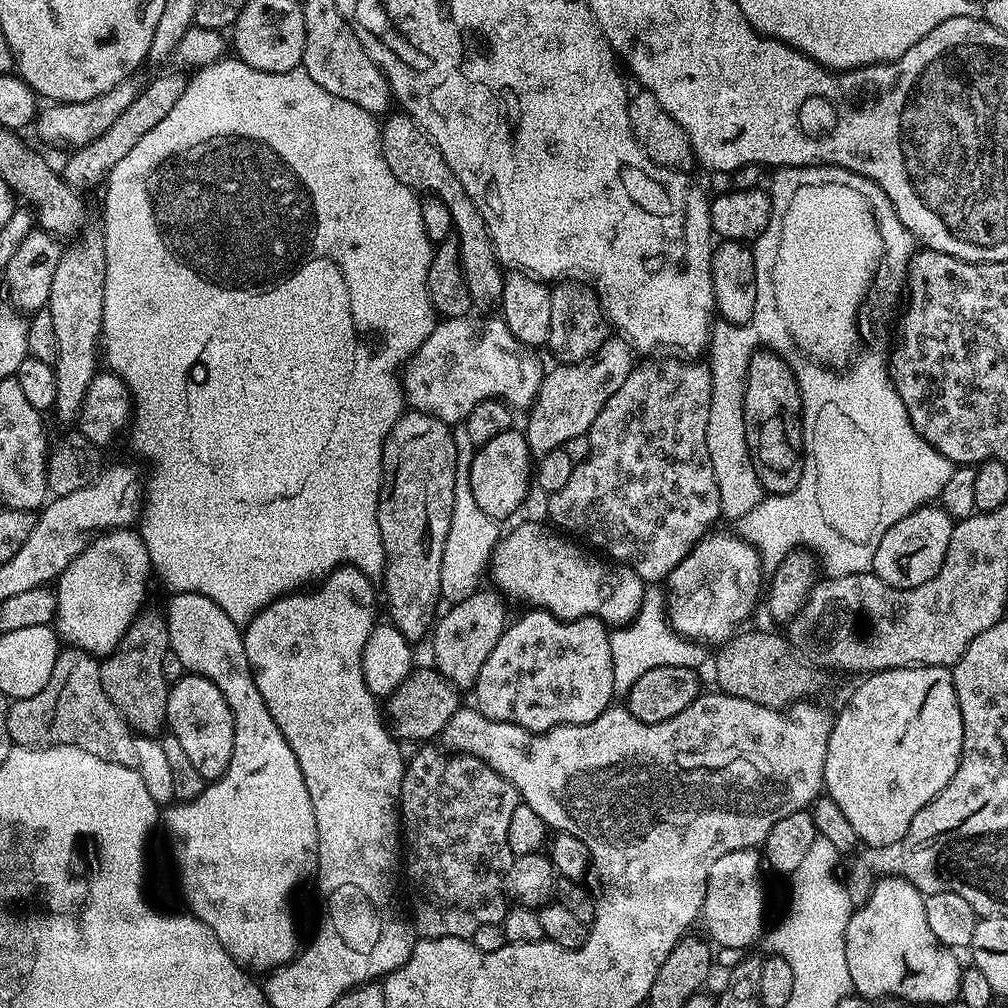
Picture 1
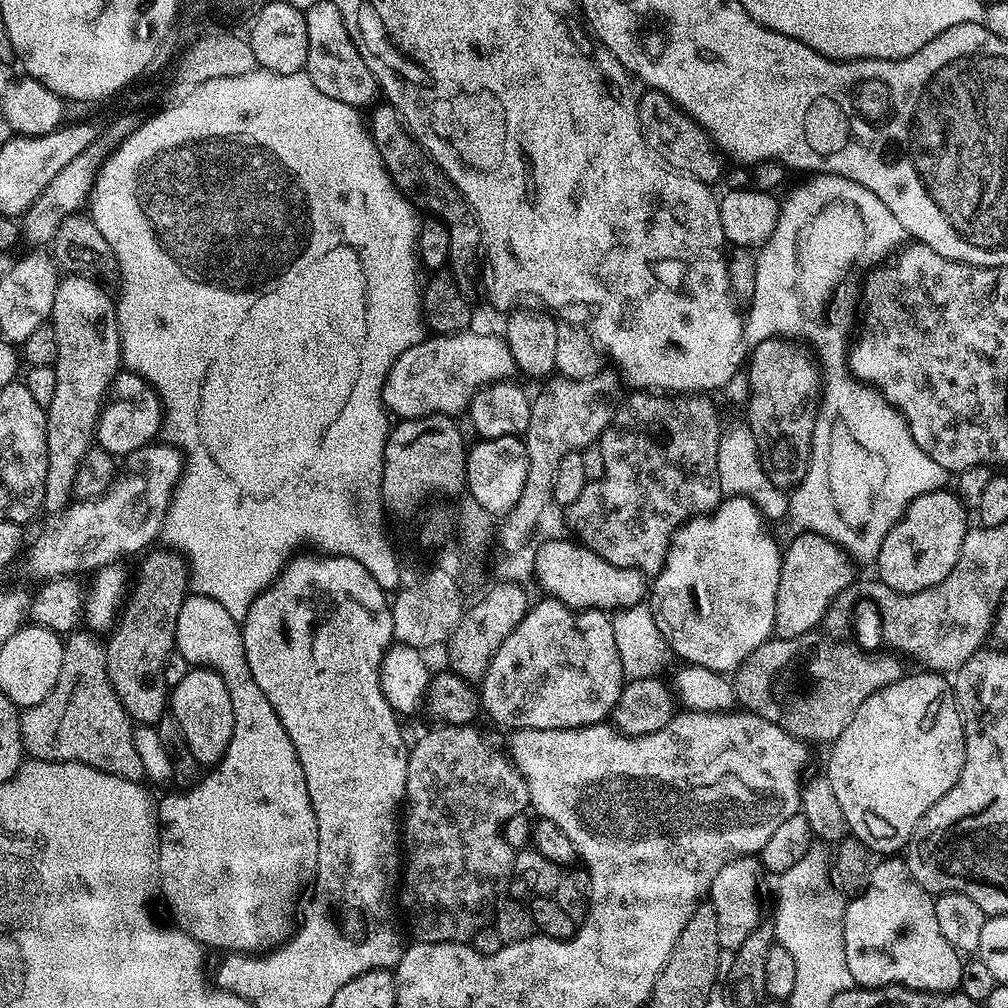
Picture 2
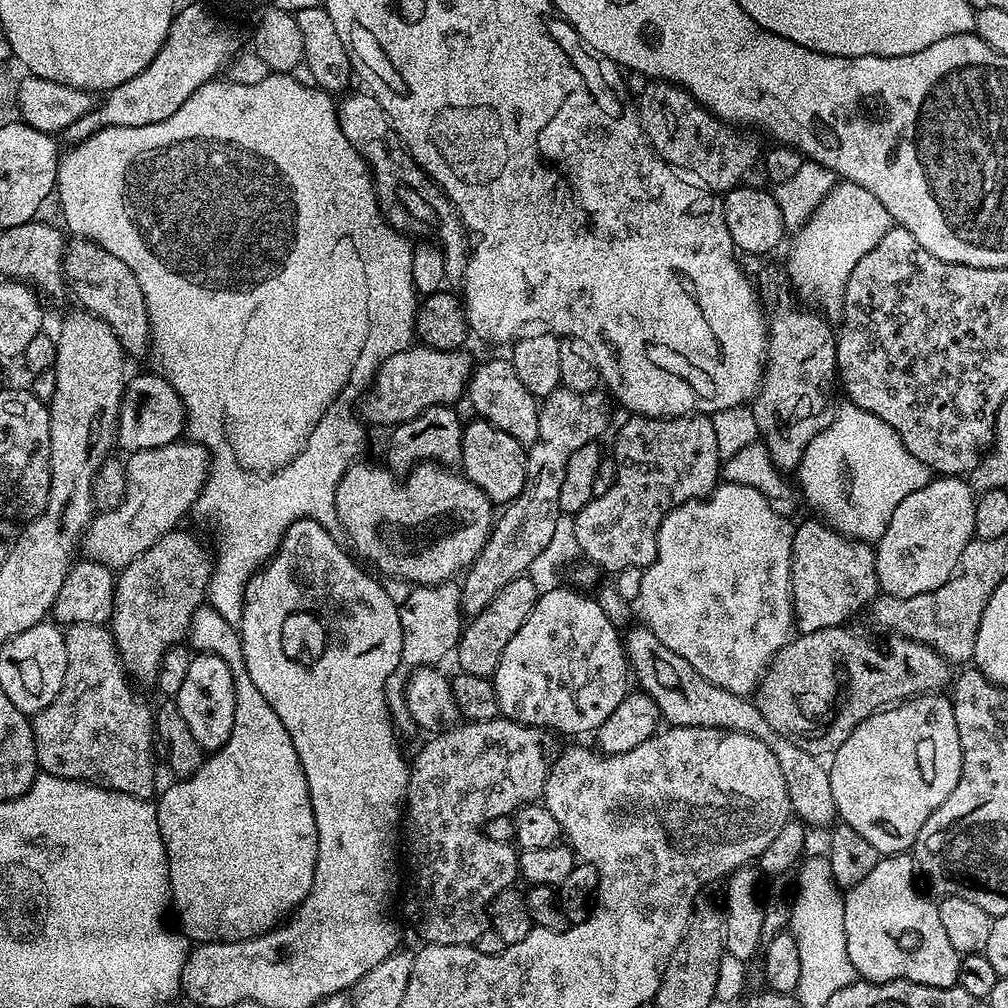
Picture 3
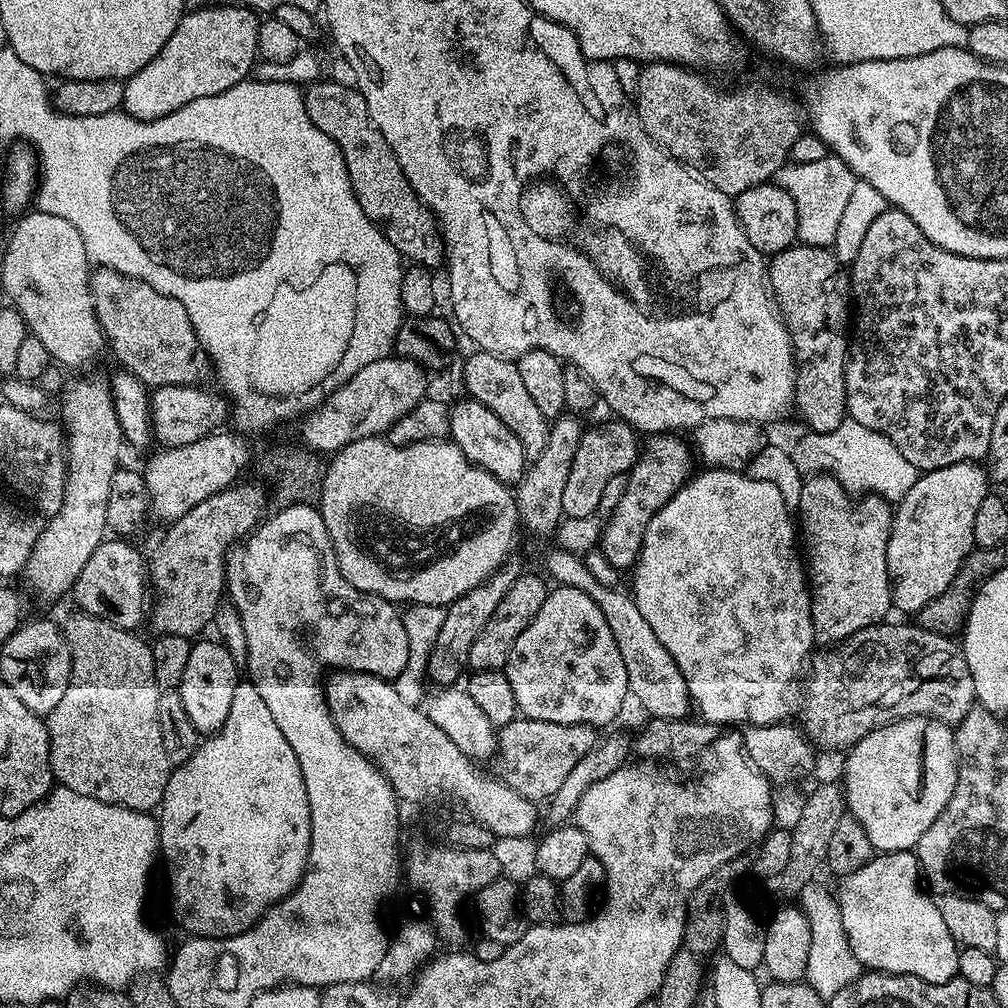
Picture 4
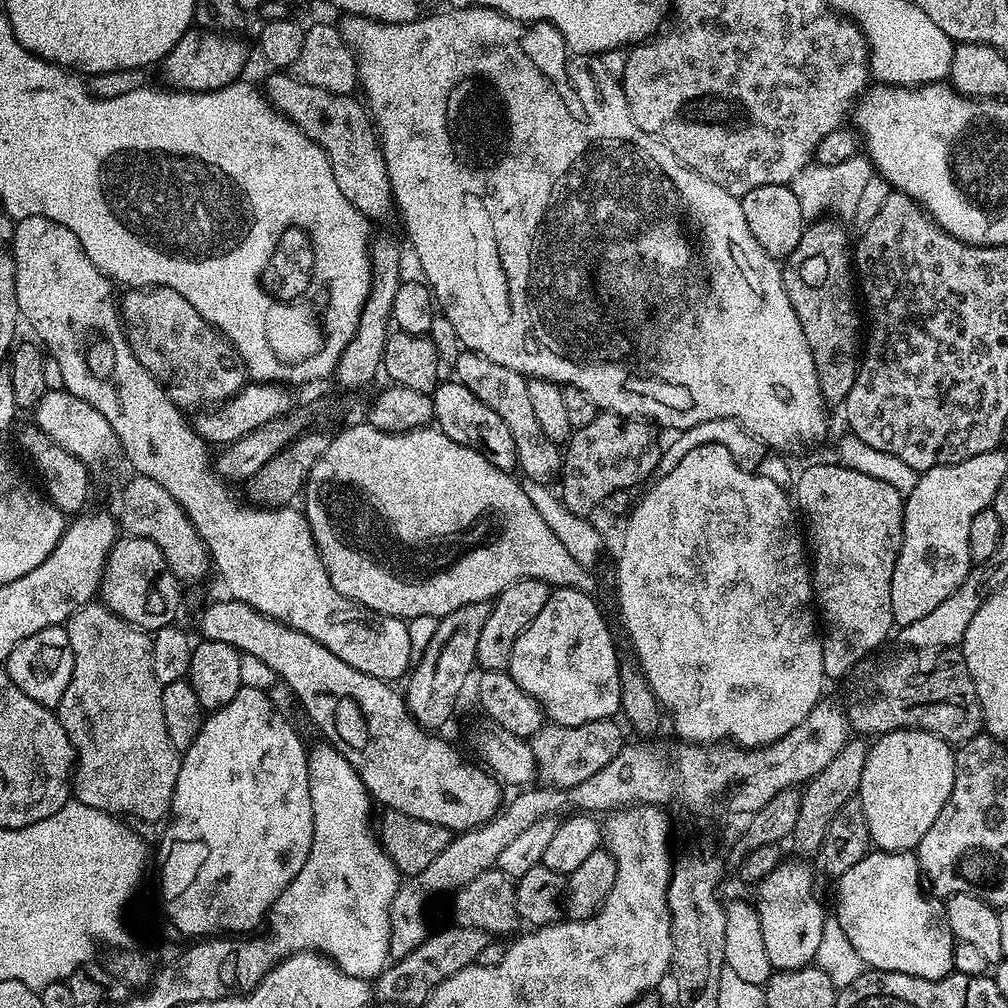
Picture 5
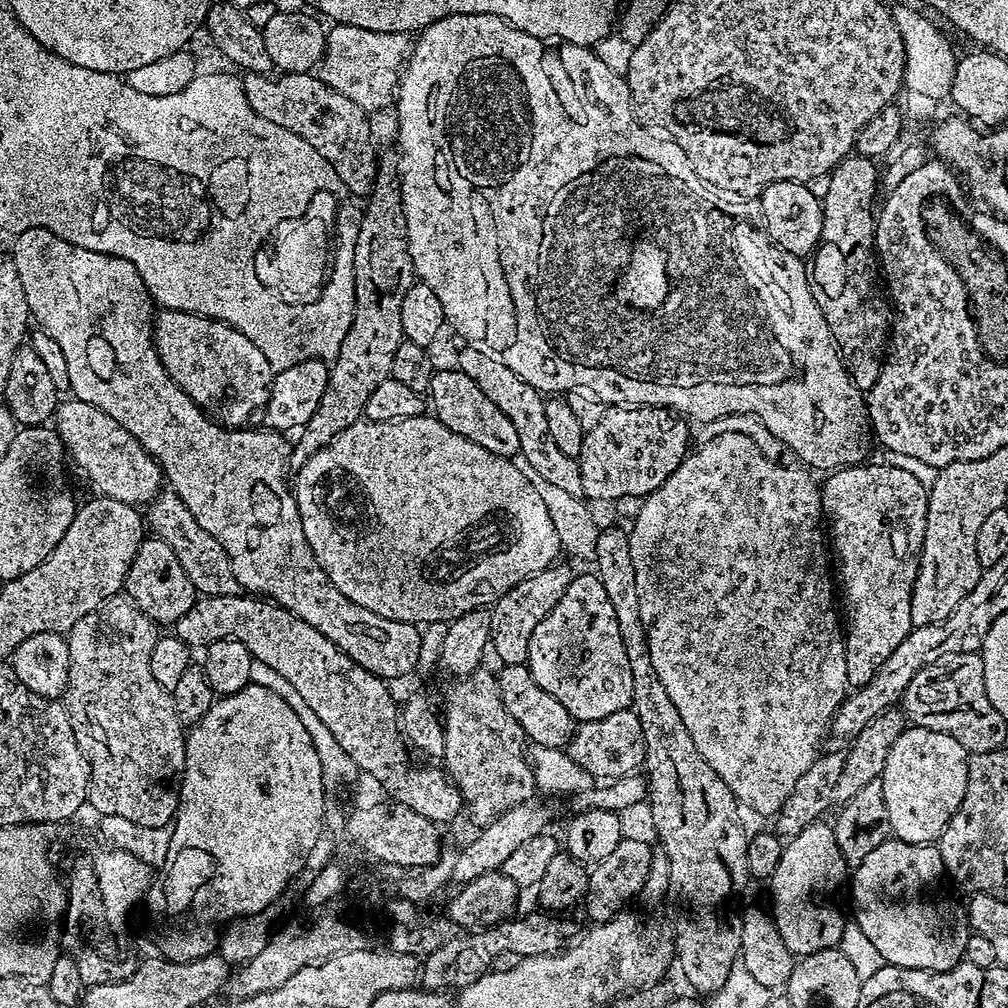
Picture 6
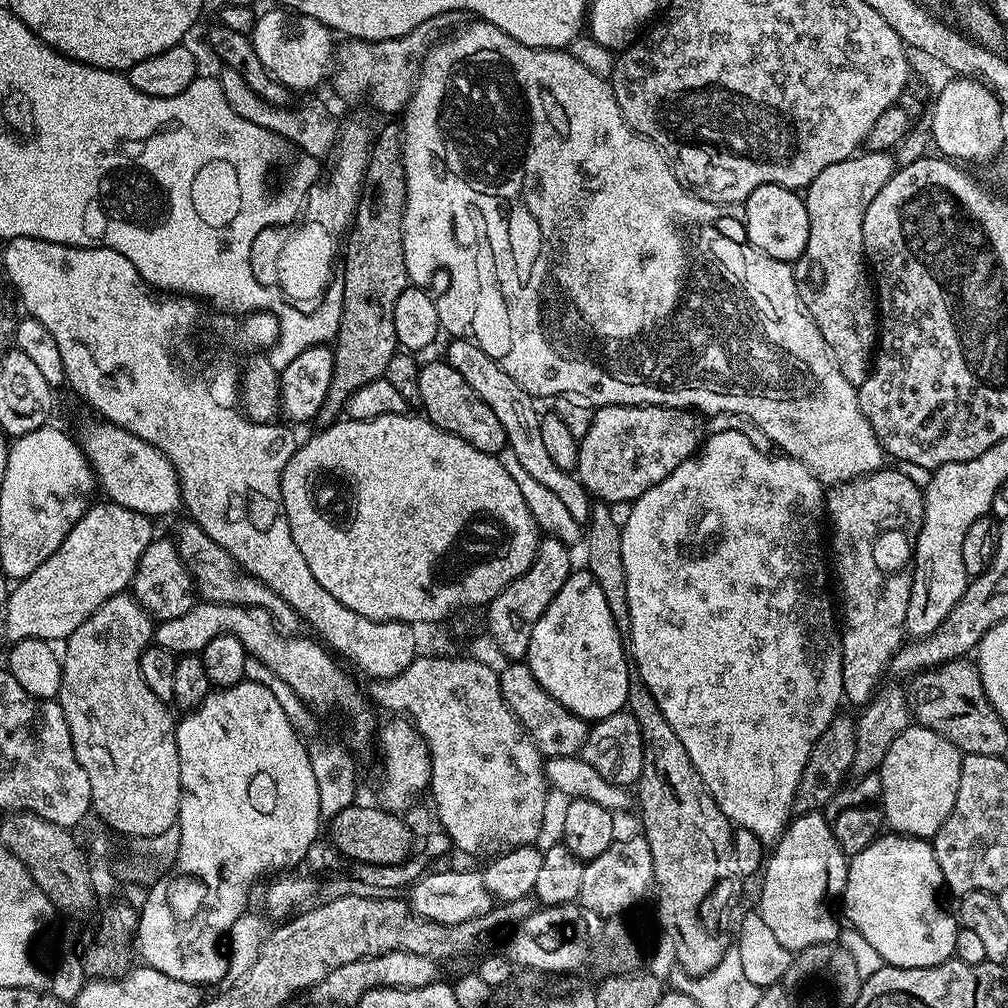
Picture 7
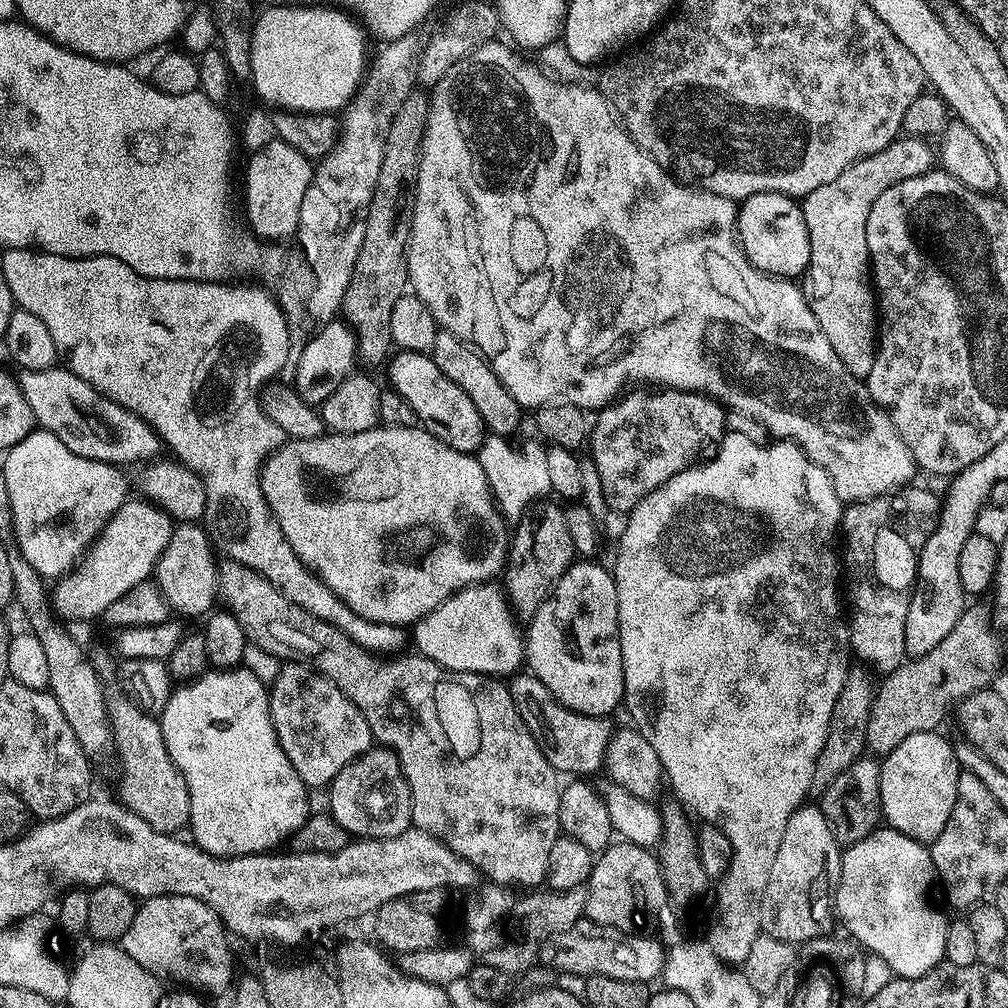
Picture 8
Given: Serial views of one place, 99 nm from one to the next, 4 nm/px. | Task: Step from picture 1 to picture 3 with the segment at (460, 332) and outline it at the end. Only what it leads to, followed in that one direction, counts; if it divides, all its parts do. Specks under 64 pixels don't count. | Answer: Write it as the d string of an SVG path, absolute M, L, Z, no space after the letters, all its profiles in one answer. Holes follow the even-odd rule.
M413 346L394 354L394 358L386 358L376 372L374 383L367 389L363 415L368 415L376 424L395 426L414 419L427 408L455 405L455 400L465 395L474 367L474 360L466 353Z

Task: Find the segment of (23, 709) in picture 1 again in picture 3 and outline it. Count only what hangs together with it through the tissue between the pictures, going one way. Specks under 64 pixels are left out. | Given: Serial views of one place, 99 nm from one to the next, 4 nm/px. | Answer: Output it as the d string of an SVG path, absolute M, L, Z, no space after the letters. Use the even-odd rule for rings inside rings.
M70 624L64 632L64 641L66 678L62 682L62 690L58 690L50 706L31 717L39 771L67 780L87 780L99 784L101 788L113 788L115 792L125 792L139 800L151 801L157 791L156 760L152 757L154 712L144 705L142 697L132 693L133 685L120 663L111 631L103 624Z

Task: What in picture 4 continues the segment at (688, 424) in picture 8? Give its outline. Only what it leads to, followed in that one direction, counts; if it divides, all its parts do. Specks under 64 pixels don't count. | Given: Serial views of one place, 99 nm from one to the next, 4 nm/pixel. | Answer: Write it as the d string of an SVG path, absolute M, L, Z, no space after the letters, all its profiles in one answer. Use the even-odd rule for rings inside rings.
M612 418L609 424L589 427L578 442L578 451L574 453L574 462L570 462L570 475L566 478L566 487L562 490L562 510L568 518L586 518L597 515L602 490L612 478L629 473L640 456L642 447L638 433L631 424L625 424L619 418Z

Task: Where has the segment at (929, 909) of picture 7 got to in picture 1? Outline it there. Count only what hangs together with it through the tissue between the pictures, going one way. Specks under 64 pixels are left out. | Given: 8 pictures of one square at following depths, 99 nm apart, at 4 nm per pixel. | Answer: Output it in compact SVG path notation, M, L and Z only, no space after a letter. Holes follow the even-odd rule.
M903 875L884 876L875 881L872 891L868 893L868 901L859 905L853 911L850 922L846 926L846 966L850 966L850 982L855 995L867 996L869 1000L883 1000L885 998L895 998L912 1004L948 1004L955 1001L960 995L960 974L962 964L956 961L957 953L948 948L945 944L940 944L938 938L934 938L934 933L930 930L930 925L926 923L926 906L924 905L925 893L920 892L912 883L905 880Z

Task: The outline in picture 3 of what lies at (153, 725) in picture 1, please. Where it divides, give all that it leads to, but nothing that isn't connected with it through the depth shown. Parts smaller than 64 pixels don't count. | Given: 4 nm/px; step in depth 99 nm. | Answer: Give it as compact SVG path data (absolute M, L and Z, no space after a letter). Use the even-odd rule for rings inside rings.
M173 530L158 538L158 542L150 546L150 550L138 554L134 562L130 562L118 572L110 631L125 673L144 688L151 689L155 685L158 678L158 662L162 662L162 654L166 654L166 650L170 650L187 637L188 626L194 614L205 603L208 583L212 580L214 556L209 545L207 548L192 532L180 531Z

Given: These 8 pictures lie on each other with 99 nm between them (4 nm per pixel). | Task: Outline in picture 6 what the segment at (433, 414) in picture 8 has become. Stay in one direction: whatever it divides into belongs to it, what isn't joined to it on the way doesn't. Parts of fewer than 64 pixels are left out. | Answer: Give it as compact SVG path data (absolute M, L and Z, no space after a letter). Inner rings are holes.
M459 370L451 371L433 371L432 380L428 383L426 396L436 419L454 430L454 434L462 434L462 438L470 438L470 442L482 446L482 450L490 450L490 454L515 457L520 451L520 443L510 418L506 418L506 414L502 414L502 410L498 410L498 406L494 406L494 402L490 402L490 398L486 398L486 394L466 378L466 374Z

